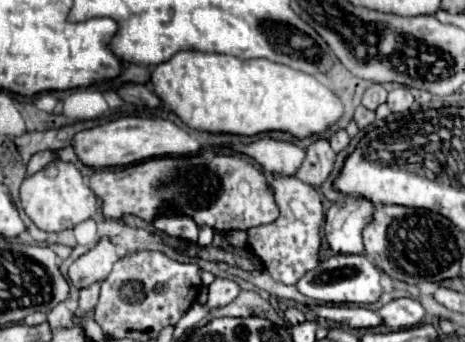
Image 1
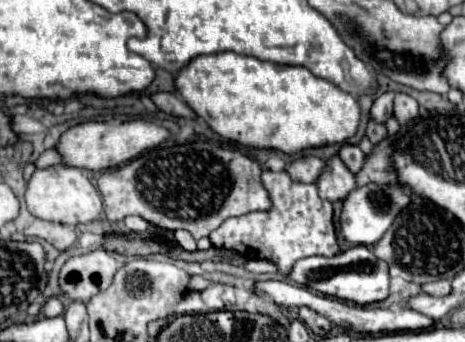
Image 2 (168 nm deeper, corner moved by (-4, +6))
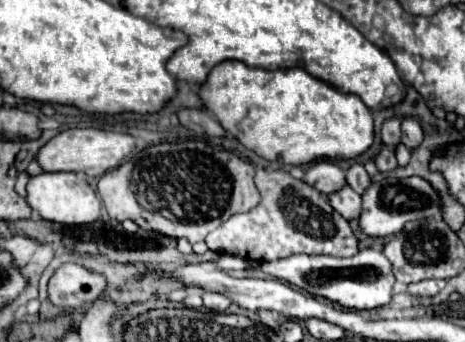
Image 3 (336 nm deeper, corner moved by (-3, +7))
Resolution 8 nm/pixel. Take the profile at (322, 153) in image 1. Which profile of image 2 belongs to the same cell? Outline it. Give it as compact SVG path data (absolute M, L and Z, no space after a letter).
M334 154L330 160L326 160L326 166L318 176L316 186L324 200L336 202L336 200L344 200L348 192L356 188L356 182L354 182L354 174L346 168L340 156Z

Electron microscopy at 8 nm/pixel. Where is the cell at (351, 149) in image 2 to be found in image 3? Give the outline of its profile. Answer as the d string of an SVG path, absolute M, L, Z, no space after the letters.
M355 163L355 165L349 167L349 171L347 171L347 183L349 183L349 187L351 187L355 193L363 195L365 189L371 185L371 179L369 179L365 167L359 165L359 163Z

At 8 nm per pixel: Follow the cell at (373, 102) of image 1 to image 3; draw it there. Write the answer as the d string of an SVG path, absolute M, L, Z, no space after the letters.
M395 117L385 121L383 129L381 129L381 139L389 149L395 151L395 147L401 143L401 121Z

